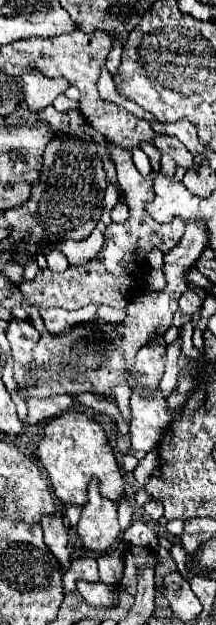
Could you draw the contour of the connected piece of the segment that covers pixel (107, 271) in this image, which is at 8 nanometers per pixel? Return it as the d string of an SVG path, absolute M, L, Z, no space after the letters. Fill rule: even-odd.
M148 143L154 160L154 169L149 175L143 176L135 169L129 151L123 151L119 147L111 149L111 147L113 145L109 145L109 151L111 151L111 159L117 165L117 181L131 209L129 219L124 223L111 223L106 226L103 249L89 263L69 267L63 273L51 273L49 269L45 269L45 271L39 271L31 283L21 281L19 289L35 305L63 307L73 311L89 303L105 303L115 309L123 309L131 299L135 299L143 291L143 283L135 283L135 279L143 279L144 261L149 251L161 249L163 253L169 253L171 249L177 247L177 243L181 241L181 235L185 233L185 223L181 223L181 219L173 219L173 223L157 223L145 211L145 203L153 199L153 179L160 168L161 152L158 152L159 150L153 144Z

